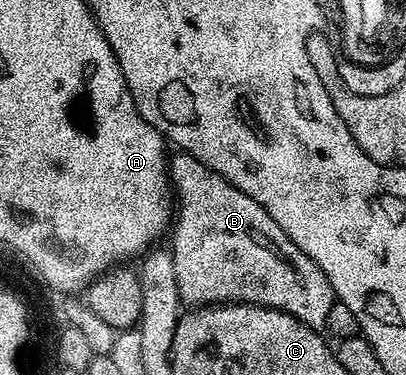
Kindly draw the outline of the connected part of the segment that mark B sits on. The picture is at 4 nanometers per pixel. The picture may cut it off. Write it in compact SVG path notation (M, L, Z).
M183 152L173 155L166 170L171 185L173 182L180 193L180 211L176 214L176 227L172 230L170 253L174 260L174 280L181 303L188 308L213 304L269 306L284 310L314 331L323 331L326 316L338 300L332 285L328 283L326 272L322 272L322 268L318 268L318 264L314 264L314 260L310 260L310 256L306 256L306 252L302 252L282 228L278 228L274 216L270 216L270 212L266 212L258 200L234 188L234 184L218 176L218 172L206 168L206 164L194 160L194 156Z

